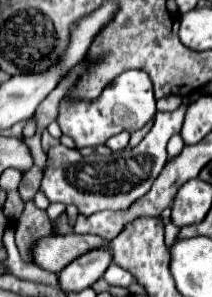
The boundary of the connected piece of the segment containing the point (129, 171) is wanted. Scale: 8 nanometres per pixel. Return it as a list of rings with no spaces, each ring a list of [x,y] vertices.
[[[183,98],[183,104],[175,112],[157,112],[153,128],[137,148],[125,148],[111,156],[81,156],[79,150],[65,148],[63,144],[51,146],[47,150],[47,164],[43,168],[39,192],[43,192],[49,202],[61,202],[65,206],[75,204],[83,216],[101,210],[127,210],[135,200],[149,192],[153,180],[161,174],[161,168],[167,162],[167,142],[181,130],[187,110],[185,104],[189,104],[189,98]]]

